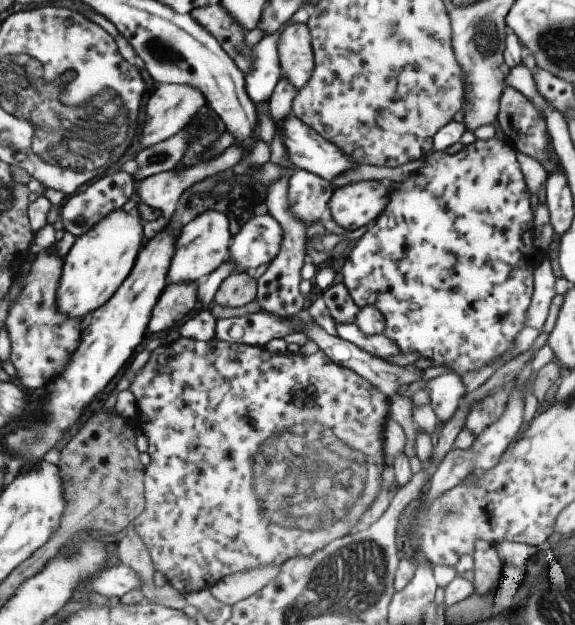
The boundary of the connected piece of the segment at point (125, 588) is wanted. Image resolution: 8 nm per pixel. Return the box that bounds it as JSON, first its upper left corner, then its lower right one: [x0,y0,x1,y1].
[92,565,140,597]

